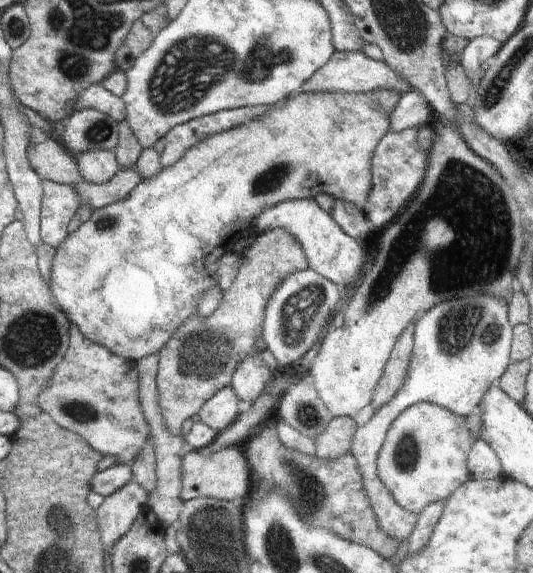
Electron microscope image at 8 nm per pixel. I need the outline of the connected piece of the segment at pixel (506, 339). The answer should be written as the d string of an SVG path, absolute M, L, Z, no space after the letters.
M488 294L469 296L469 298L455 298L440 302L427 312L419 315L414 324L414 347L410 358L410 365L405 375L403 386L396 392L386 405L374 412L370 420L355 429L350 453L355 457L359 472L363 477L363 486L367 493L371 508L376 516L379 526L388 534L388 537L403 542L413 532L417 516L401 508L391 496L388 488L379 480L376 471L376 458L386 439L386 432L392 422L401 414L402 410L409 408L419 401L429 401L448 408L455 414L468 417L476 413L485 393L505 374L510 359L512 345L511 324L508 321L508 303Z

